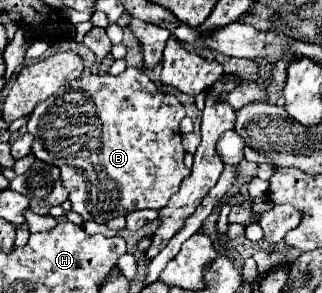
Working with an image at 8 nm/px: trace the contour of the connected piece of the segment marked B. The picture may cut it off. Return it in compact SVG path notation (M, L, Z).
M123 71L121 75L109 75L109 73L87 73L85 77L69 83L69 87L59 89L51 99L41 101L35 111L29 115L27 121L27 129L29 133L35 137L33 141L33 155L41 161L47 161L51 165L57 165L61 169L61 179L63 179L63 187L69 191L69 201L71 201L71 209L75 213L79 213L83 217L83 221L97 221L97 223L107 223L111 217L117 215L127 215L133 209L163 209L167 205L167 201L177 193L181 181L189 175L189 169L183 165L183 155L185 149L181 145L181 131L179 131L179 123L185 117L185 109L183 105L177 101L175 95L171 93L161 93L159 87L143 73L143 71Z

